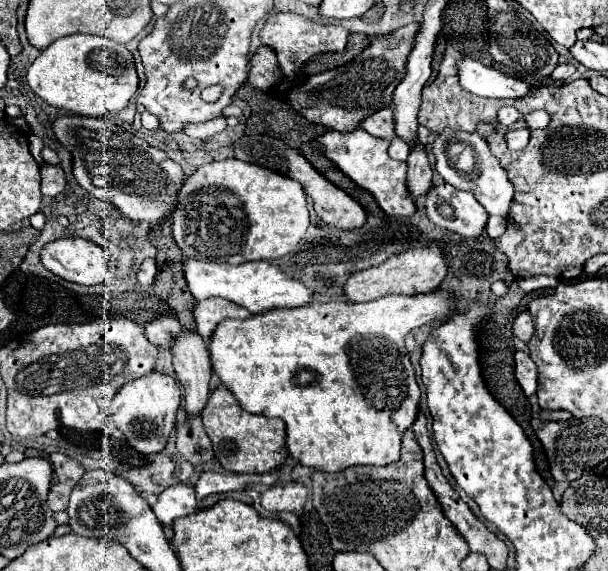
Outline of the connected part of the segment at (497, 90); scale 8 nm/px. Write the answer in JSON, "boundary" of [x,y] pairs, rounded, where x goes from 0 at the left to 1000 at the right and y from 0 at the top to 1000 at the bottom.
{"boundary":[[[763,103],[753,110],[757,149],[786,170],[816,173],[859,173],[868,170],[875,149],[849,135],[836,135],[819,121],[796,117],[789,107]]]}

